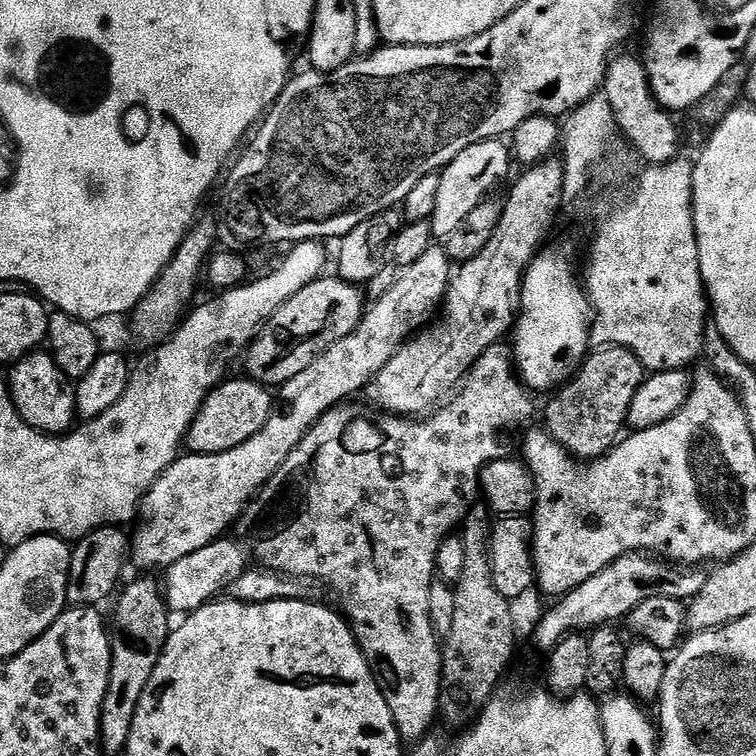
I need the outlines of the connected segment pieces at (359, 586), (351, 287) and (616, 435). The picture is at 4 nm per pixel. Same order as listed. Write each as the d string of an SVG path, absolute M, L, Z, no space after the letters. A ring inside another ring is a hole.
M501 342L490 346L482 358L468 372L462 385L462 391L453 395L443 406L431 413L430 418L409 418L406 416L393 416L380 410L368 410L372 412L360 412L356 402L345 402L336 408L331 408L324 417L316 423L294 446L290 458L282 462L282 466L273 474L263 486L263 495L259 497L258 504L261 508L253 507L245 511L238 521L238 528L244 531L243 539L250 545L251 555L257 565L273 572L285 572L295 576L309 576L323 582L325 588L340 595L344 603L343 615L352 625L352 632L360 648L369 661L374 662L374 671L380 679L380 689L384 692L386 702L390 706L390 714L394 714L396 729L400 731L401 741L419 742L433 731L432 723L441 711L440 694L442 691L442 677L444 675L444 658L442 655L442 640L431 622L430 614L430 590L432 581L437 579L436 559L438 558L439 546L448 536L453 535L464 523L464 518L471 505L477 503L481 495L480 471L484 465L501 459L500 431L503 428L520 428L523 424L533 423L532 415L536 412L537 397L533 395L527 384L520 379L520 373L514 363L514 352L507 343Z
M325 274L310 282L290 302L283 304L260 329L259 336L252 342L246 353L248 360L247 375L265 386L279 386L290 382L294 374L302 374L310 362L314 362L334 342L342 342L364 321L366 303L357 285L341 280L339 275ZM273 384L273 385L272 385Z
M597 347L580 365L576 375L553 395L557 396L549 402L543 421L546 431L573 456L585 462L597 460L621 439L630 402L634 402L634 394L638 394L638 386L642 386L645 379L646 369L631 350Z

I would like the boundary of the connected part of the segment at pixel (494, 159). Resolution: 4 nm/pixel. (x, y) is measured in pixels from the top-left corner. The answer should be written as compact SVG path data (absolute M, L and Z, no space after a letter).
M503 139L483 140L458 154L439 173L438 203L434 205L434 214L430 221L432 234L437 241L452 236L472 215L476 207L503 182L508 176L508 167L514 164L514 156L509 145Z

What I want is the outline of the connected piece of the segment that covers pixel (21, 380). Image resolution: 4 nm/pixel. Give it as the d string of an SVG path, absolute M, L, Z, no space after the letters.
M33 351L12 364L10 371L12 401L28 425L49 434L68 434L73 431L78 420L76 384L58 366L51 351Z

